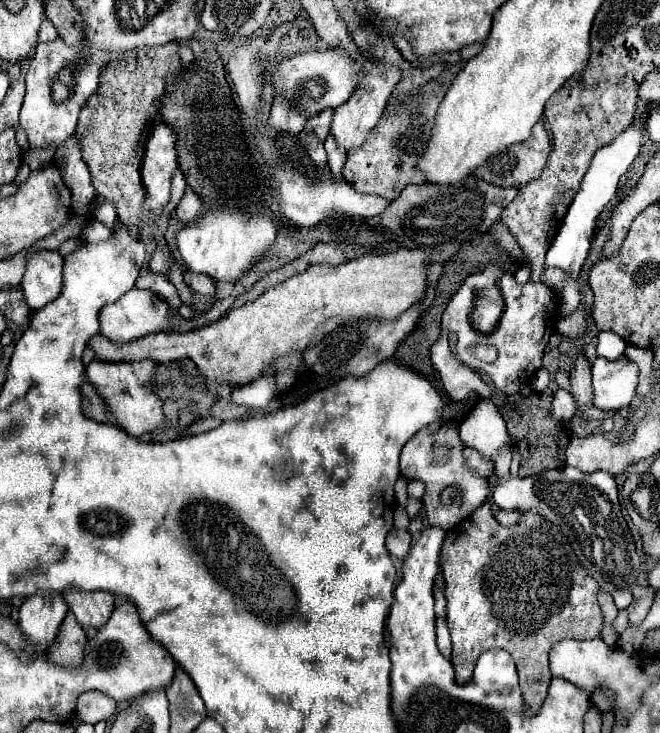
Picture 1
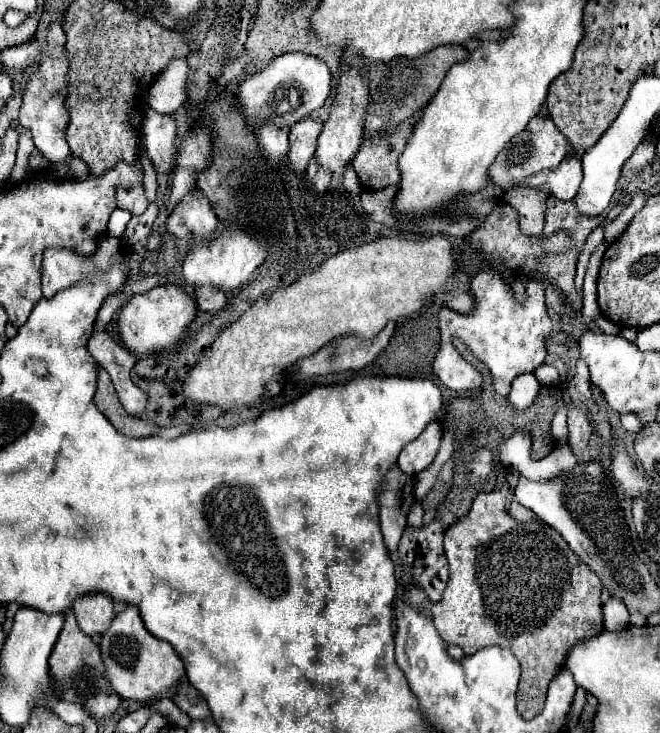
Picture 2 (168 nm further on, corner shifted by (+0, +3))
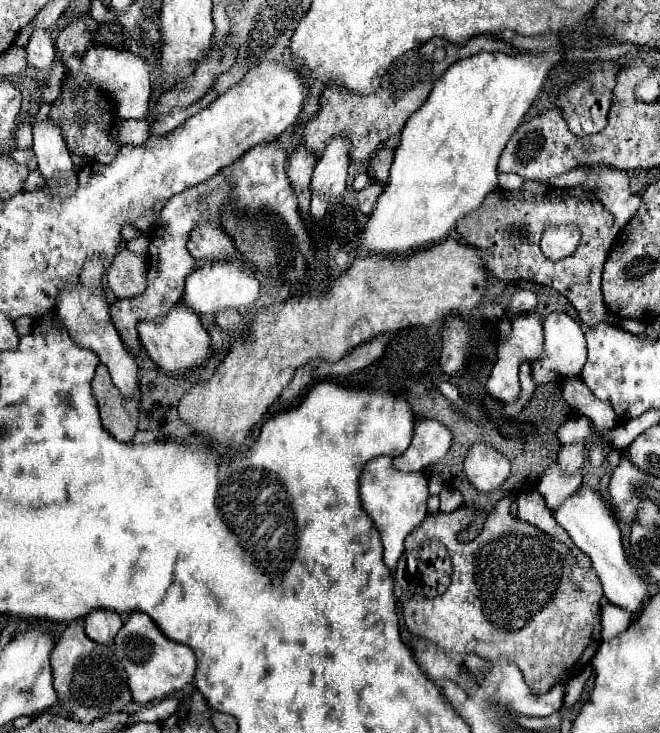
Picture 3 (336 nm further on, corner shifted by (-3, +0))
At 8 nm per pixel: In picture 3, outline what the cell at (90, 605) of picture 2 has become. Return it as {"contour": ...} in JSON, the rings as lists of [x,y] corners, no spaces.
{"contour":[[[96,609],[84,617],[84,629],[90,639],[96,643],[110,643],[122,627],[122,619],[116,611]]]}

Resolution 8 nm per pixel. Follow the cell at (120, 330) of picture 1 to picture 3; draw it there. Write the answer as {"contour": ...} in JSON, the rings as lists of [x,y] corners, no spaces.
{"contour":[[[174,305],[160,321],[140,321],[138,333],[142,347],[150,355],[150,359],[162,367],[166,373],[184,373],[186,369],[200,367],[204,361],[210,359],[210,335],[202,327],[196,313],[188,311],[188,307]]]}

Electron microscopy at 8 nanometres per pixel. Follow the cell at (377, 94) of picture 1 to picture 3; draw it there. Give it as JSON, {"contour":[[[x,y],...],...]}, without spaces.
{"contour":[[[332,137],[314,167],[310,189],[326,197],[340,197],[346,189],[348,165],[348,139]]]}

